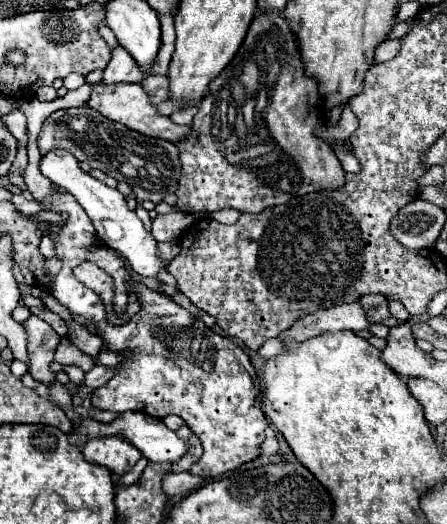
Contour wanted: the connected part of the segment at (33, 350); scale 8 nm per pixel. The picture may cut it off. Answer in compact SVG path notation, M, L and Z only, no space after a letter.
M30 317L24 321L28 331L28 359L30 359L30 375L38 383L52 385L56 381L56 373L50 369L54 361L54 351L60 343L58 333L42 319Z

